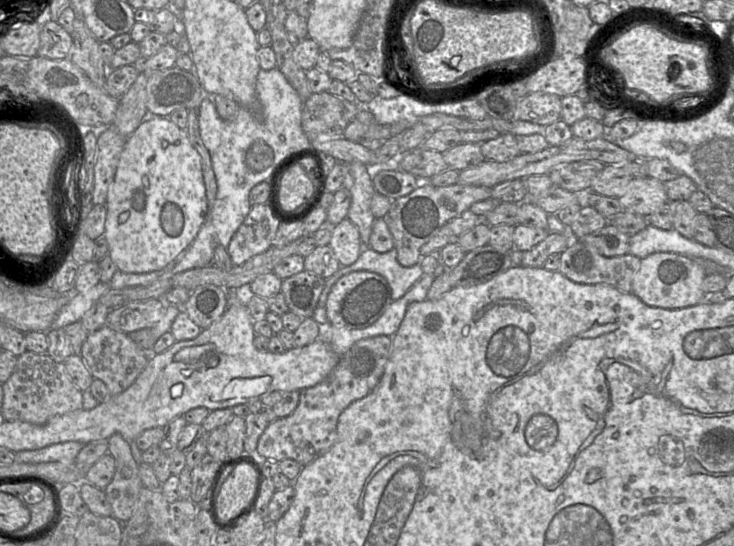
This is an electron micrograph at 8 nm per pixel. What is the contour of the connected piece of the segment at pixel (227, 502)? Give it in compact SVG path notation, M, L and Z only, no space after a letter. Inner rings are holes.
M249 464L239 465L224 481L217 498L217 515L225 525L231 524L248 508L255 489L255 470Z

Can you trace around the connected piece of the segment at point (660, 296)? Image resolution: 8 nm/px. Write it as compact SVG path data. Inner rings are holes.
M657 252L643 259L633 280L632 292L649 306L681 309L705 303L703 281L706 272L694 258L677 253Z

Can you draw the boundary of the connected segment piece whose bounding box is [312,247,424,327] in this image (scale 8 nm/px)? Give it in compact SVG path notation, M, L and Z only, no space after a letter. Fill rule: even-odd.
M364 247L355 263L340 267L335 274L325 279L324 289L312 316L322 327L330 325L326 314L326 301L331 288L342 276L354 271L375 272L383 276L391 288L393 301L403 297L424 273L419 263L411 267L402 266L397 260L395 248L378 253L370 247Z

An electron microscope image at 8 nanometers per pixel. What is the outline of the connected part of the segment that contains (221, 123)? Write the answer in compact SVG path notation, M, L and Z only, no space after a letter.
M277 67L260 69L255 91L261 116L255 115L249 108L240 107L234 120L223 120L210 95L206 95L199 105L200 136L211 156L218 191L211 212L207 206L206 220L194 241L160 270L149 273L117 270L110 281L110 288L148 286L174 274L211 264L216 247L227 248L249 214L252 208L249 201L251 189L263 181L268 182L274 170L289 157L315 151L301 126L302 99Z

